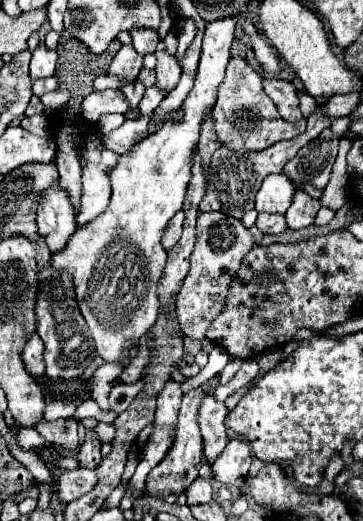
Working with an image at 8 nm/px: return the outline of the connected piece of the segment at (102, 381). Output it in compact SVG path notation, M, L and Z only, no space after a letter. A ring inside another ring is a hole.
M104 363L104 365L100 365L94 371L94 375L90 379L90 383L92 383L92 397L98 399L98 403L100 403L102 409L108 409L108 399L106 399L108 391L112 387L112 381L122 373L122 369L124 369L122 365Z

